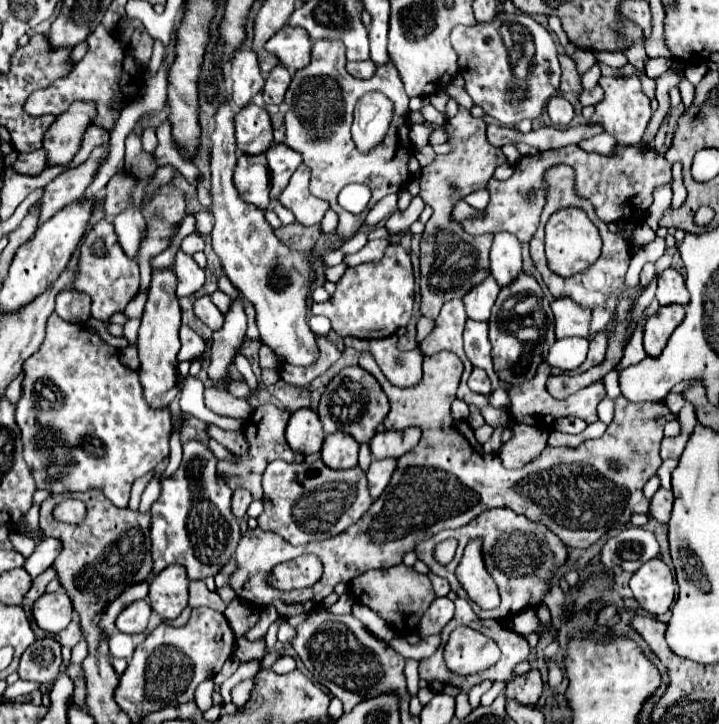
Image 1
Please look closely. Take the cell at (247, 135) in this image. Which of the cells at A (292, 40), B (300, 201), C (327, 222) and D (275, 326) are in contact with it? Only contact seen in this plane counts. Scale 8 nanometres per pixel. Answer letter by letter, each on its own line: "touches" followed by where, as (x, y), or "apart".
A: apart
B: apart
C: apart
D: touches (234, 132)

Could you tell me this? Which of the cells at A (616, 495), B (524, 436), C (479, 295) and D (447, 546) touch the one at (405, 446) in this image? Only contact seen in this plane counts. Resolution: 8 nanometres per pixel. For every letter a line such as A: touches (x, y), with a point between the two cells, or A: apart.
A: touches (405, 428)
B: apart
C: apart
D: apart

